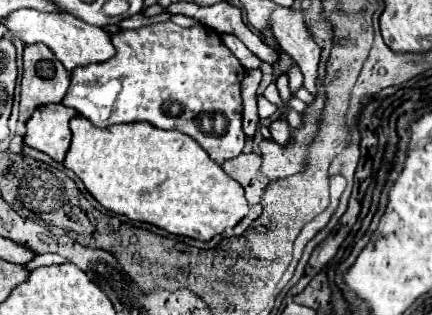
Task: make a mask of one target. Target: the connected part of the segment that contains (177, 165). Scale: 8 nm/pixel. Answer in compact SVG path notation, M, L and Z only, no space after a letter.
M76 115L70 121L70 129L72 143L64 157L64 167L74 171L82 179L90 195L112 213L124 215L134 221L152 223L174 235L186 235L202 241L222 233L226 227L234 227L248 213L242 185L238 181L232 181L192 137L180 131L160 129L146 121L120 123L100 129L88 123L88 119L84 119L82 115Z

